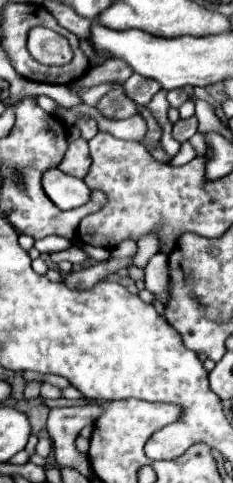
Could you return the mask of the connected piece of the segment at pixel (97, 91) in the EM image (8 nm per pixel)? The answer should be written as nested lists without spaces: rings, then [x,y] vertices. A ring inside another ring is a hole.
[[[102,83],[102,85],[96,85],[96,87],[92,87],[92,89],[82,89],[82,93],[78,93],[78,95],[80,95],[80,99],[82,99],[86,105],[96,105],[106,93],[112,91],[110,85],[112,85],[112,83]]]

